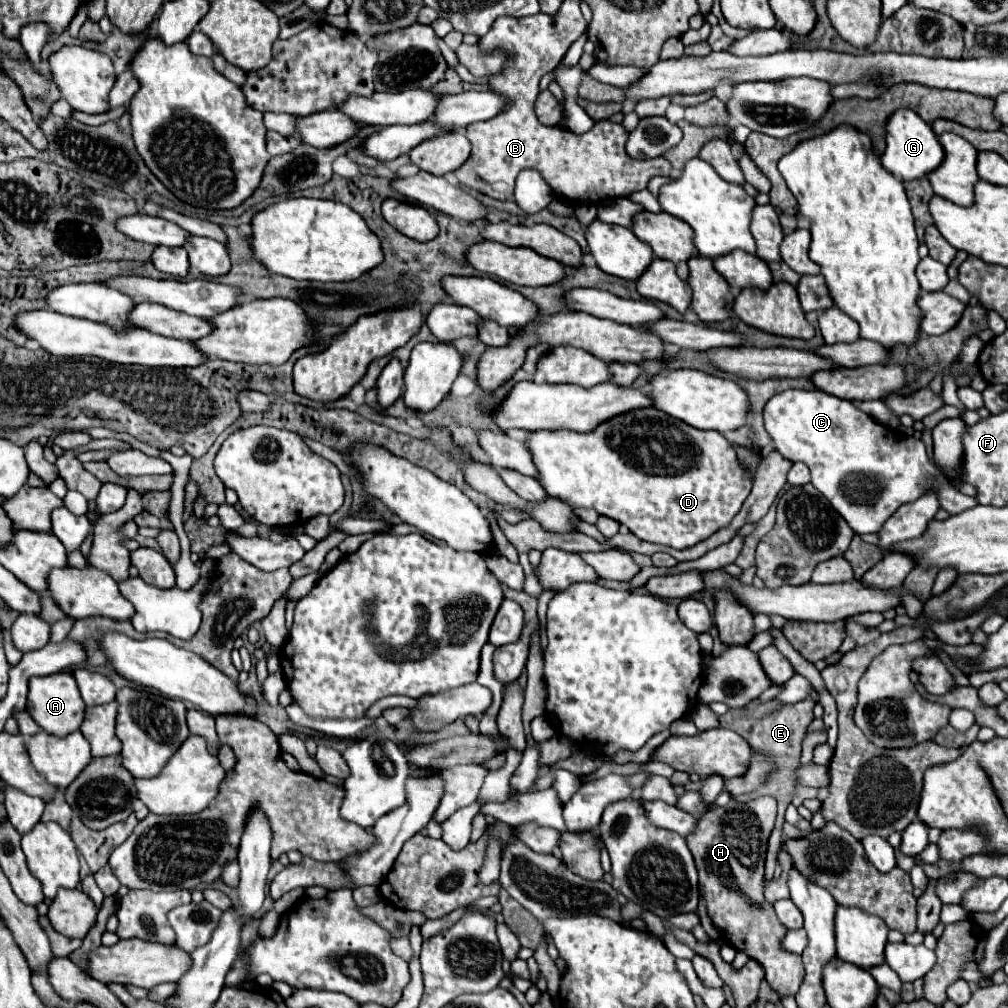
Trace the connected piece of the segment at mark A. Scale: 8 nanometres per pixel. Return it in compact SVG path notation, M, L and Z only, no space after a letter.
M57 672L43 678L31 678L29 682L29 700L27 700L27 712L31 718L45 730L47 734L55 738L65 738L67 734L79 730L85 714L85 702L79 694L77 682L71 672Z

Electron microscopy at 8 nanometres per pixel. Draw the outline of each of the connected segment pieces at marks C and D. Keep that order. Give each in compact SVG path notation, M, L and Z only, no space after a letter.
M785 390L775 394L763 406L763 422L781 456L791 462L805 462L809 466L813 486L831 502L831 506L857 534L879 532L885 520L901 504L913 502L927 486L933 486L935 466L927 458L925 444L913 436L901 434L899 430L887 430L881 422L875 422L849 400L835 398L821 390Z
M653 406L613 416L591 432L527 432L525 446L533 456L537 480L549 496L573 508L591 508L625 524L637 538L677 550L695 546L719 528L729 526L751 492L751 474L739 468L733 446L719 432L697 430Z

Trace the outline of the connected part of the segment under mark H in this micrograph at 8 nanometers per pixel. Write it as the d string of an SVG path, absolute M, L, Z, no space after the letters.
M771 796L747 802L747 812L739 810L739 814L725 806L715 806L697 820L695 830L685 840L697 864L699 890L707 900L709 916L719 926L721 936L763 966L767 984L779 996L795 996L805 974L803 962L799 954L785 952L779 946L787 928L777 920L773 906L763 898L763 864L775 814L777 802Z

